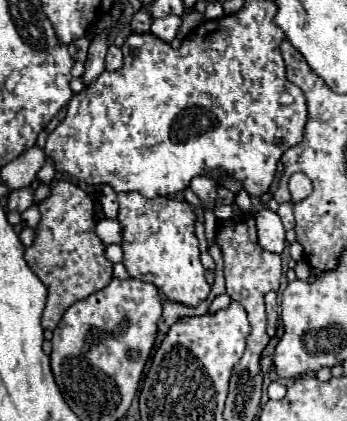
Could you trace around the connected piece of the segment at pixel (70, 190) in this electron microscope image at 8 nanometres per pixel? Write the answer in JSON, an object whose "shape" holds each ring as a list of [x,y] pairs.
{"shape":[[[68,180],[52,182],[50,190],[52,196],[40,204],[42,220],[36,228],[34,244],[26,248],[24,254],[28,266],[48,290],[48,302],[42,316],[42,328],[46,330],[54,330],[74,302],[106,288],[114,278],[114,264],[104,256],[106,246],[94,232],[94,206],[88,194]]]}

